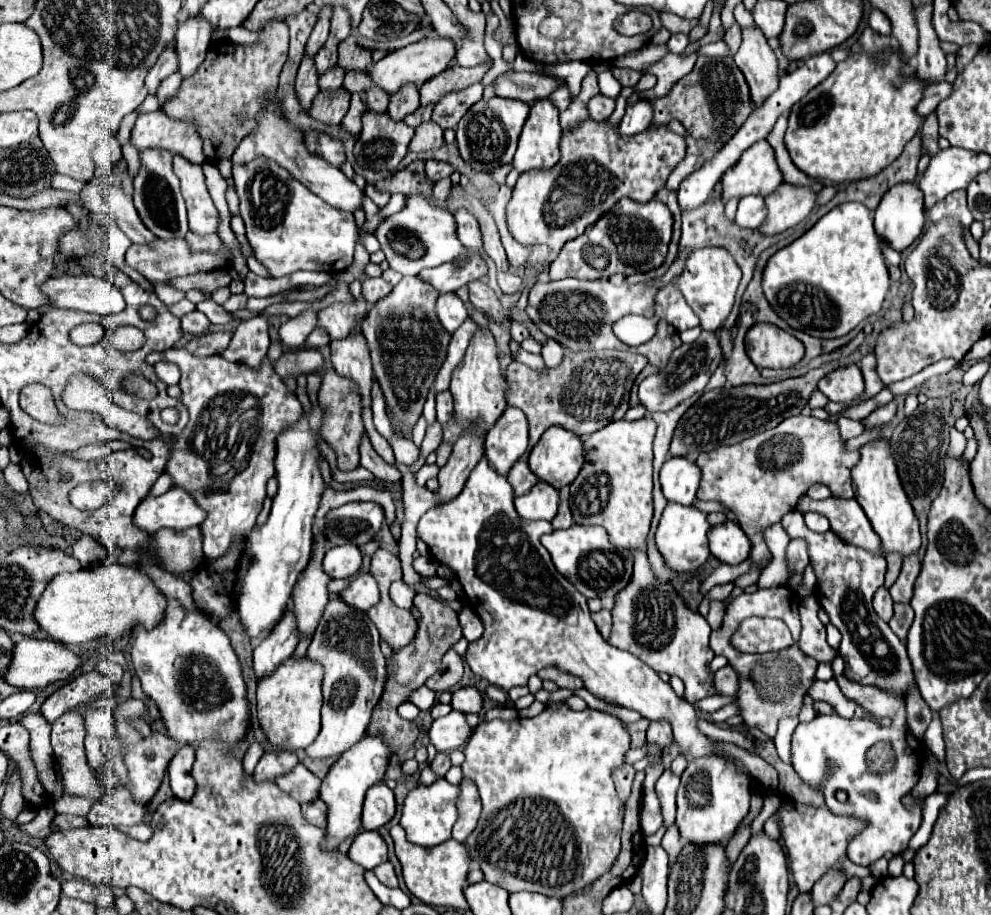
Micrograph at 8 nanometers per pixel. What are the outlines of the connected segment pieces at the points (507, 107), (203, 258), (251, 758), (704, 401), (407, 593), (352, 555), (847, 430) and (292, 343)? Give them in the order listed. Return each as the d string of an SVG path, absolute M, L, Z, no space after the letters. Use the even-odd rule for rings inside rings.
M502 97L478 101L462 117L456 129L460 157L466 163L494 163L494 165L512 163L512 157L514 157L514 151L516 151L516 145L518 145L528 113L530 113L530 105L522 101L510 101Z
M156 239L154 245L132 245L126 251L126 265L130 265L132 269L136 269L138 273L142 273L146 279L150 279L154 283L154 291L158 295L160 301L164 301L166 305L176 303L184 297L182 291L176 291L168 285L164 285L166 279L170 277L178 277L178 275L194 275L200 271L212 271L212 269L220 269L222 261L216 261L218 257L212 257L210 253L190 253L188 243L182 241L162 241Z
M252 741L250 747L248 747L248 751L246 751L246 755L244 755L244 775L246 777L250 777L254 773L254 767L258 765L262 753L264 753L262 751L262 745L256 743L256 741Z
M838 361L824 363L818 369L810 369L806 375L784 379L770 385L740 385L730 389L714 389L706 391L682 417L678 423L678 429L674 431L674 441L670 447L672 455L686 455L696 457L700 451L712 451L722 445L736 445L756 433L762 433L766 429L776 427L786 417L798 415L806 405L816 389L818 381L834 371L838 367Z
M394 581L392 587L390 587L390 599L402 609L410 609L412 607L412 599L414 599L414 591L408 589L404 585L404 581Z
M334 545L326 551L324 569L334 579L356 577L362 567L362 553L356 545Z
M840 417L838 419L838 425L840 425L840 433L842 433L842 439L844 441L854 439L854 437L858 437L858 435L864 433L864 425L860 421L852 421L852 419Z
M306 311L296 319L288 319L278 331L280 343L286 349L300 349L304 347L304 341L314 327L316 327L316 311Z

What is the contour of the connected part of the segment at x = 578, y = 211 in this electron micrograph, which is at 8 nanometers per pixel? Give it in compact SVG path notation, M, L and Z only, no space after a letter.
M592 119L580 123L578 129L572 133L564 133L560 141L560 161L550 173L522 173L512 199L506 207L506 221L512 237L522 245L540 245L546 243L552 247L552 251L560 251L562 245L574 237L578 237L588 225L598 221L616 201L622 197L630 197L636 201L648 201L656 195L658 189L664 187L666 177L670 175L672 167L684 157L686 143L676 133L670 133L666 127L658 129L646 129L630 141L622 141L622 137L616 135L616 127L610 129L606 123L596 123Z

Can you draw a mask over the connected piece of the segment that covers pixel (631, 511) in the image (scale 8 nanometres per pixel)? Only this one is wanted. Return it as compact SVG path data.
M652 417L612 421L584 441L584 467L570 485L570 509L580 525L600 525L618 549L646 549L652 523L652 445L656 425Z

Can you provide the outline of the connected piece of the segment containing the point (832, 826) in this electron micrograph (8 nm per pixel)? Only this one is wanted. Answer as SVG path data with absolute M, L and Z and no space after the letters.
M784 797L780 801L776 817L778 817L784 851L790 861L792 877L794 877L794 883L800 893L808 893L812 889L812 885L818 879L822 879L830 869L842 871L846 875L846 879L852 879L852 877L862 879L866 875L870 875L868 867L856 865L848 859L848 843L850 843L850 839L854 839L856 835L860 835L864 831L864 827L868 825L866 819L854 817L854 815L836 815L836 813L830 813L830 809L826 805L814 807L814 805L796 803L796 801L790 801Z

